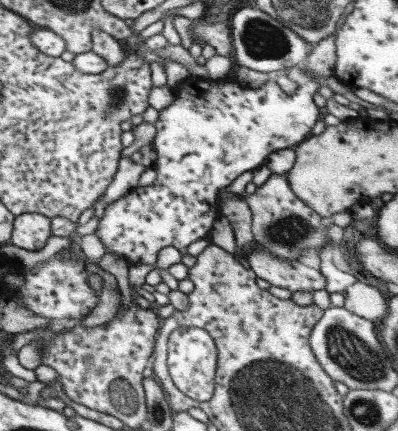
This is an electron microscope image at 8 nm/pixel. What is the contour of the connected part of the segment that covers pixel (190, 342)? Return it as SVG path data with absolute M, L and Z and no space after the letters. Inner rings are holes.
M180 327L173 331L167 340L167 357L165 364L174 383L188 398L198 402L207 401L214 390L214 371L217 351L210 335L197 327Z

